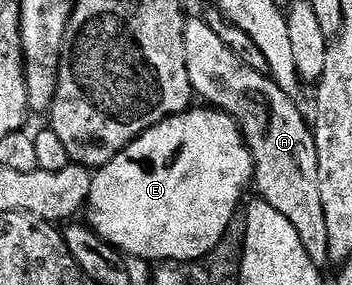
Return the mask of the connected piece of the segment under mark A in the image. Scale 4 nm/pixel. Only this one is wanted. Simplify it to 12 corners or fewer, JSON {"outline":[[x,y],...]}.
{"outline":[[204,19],[184,22],[193,94],[231,115],[254,189],[329,264],[312,125]]}

